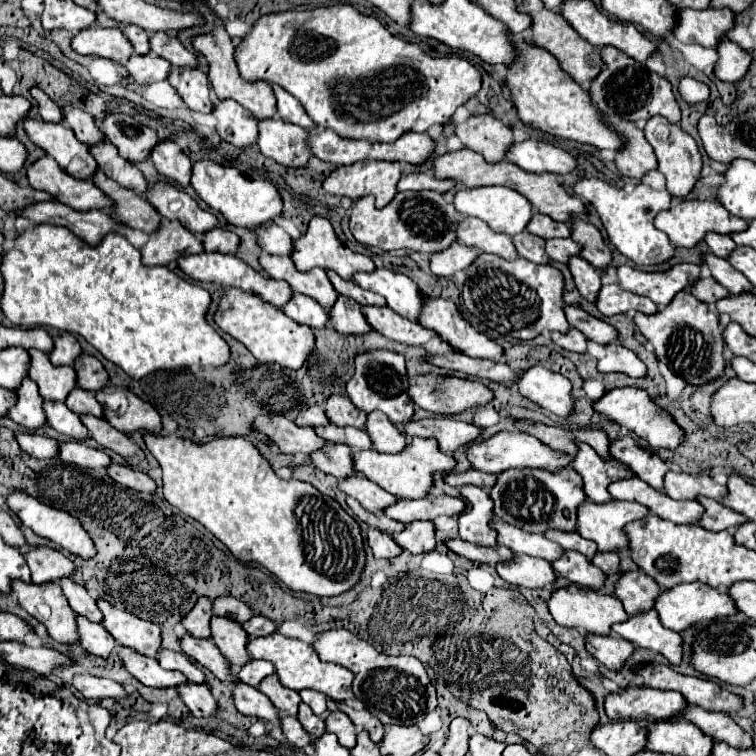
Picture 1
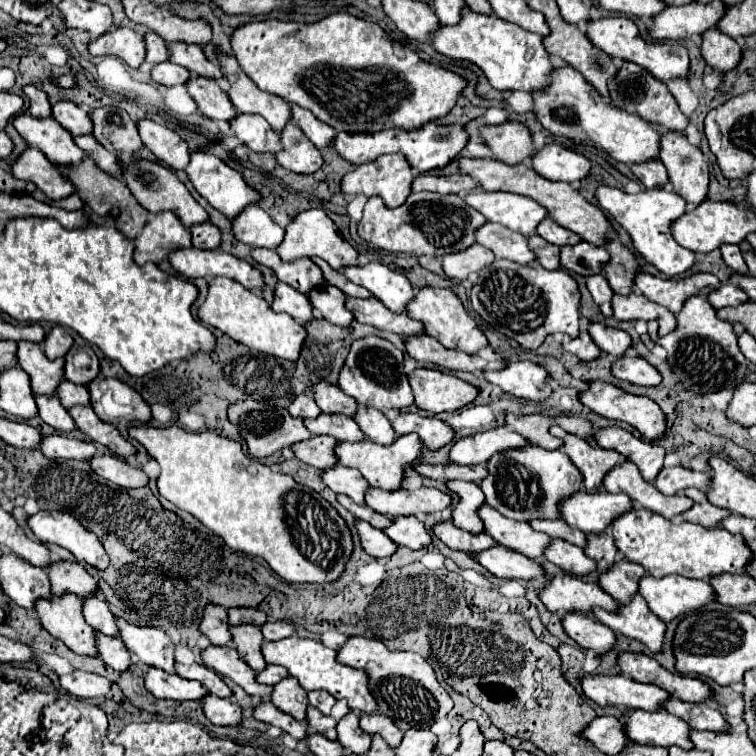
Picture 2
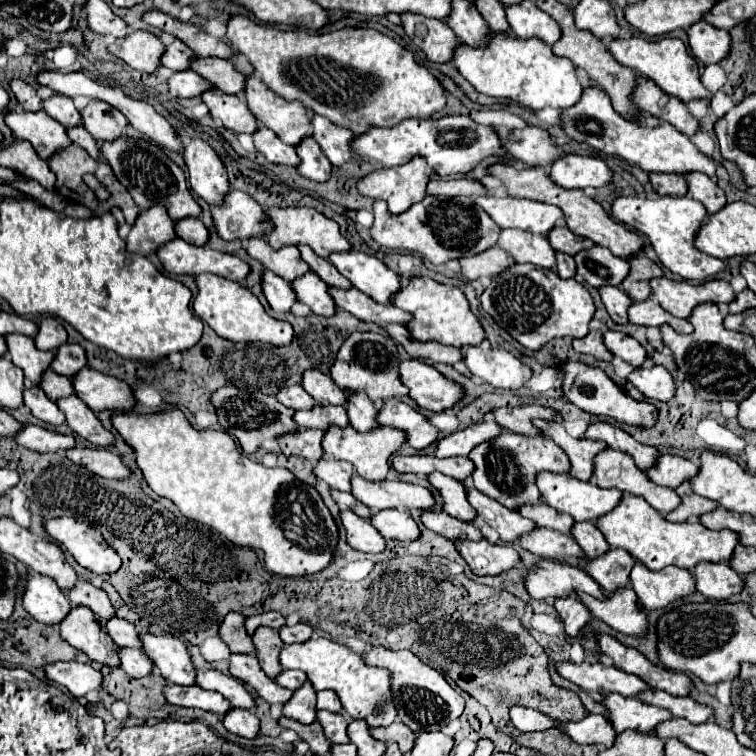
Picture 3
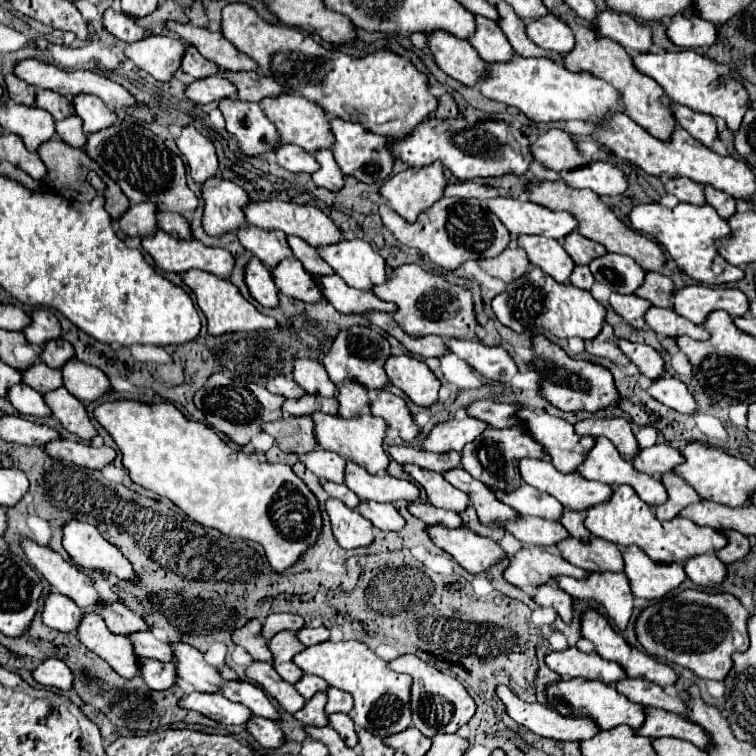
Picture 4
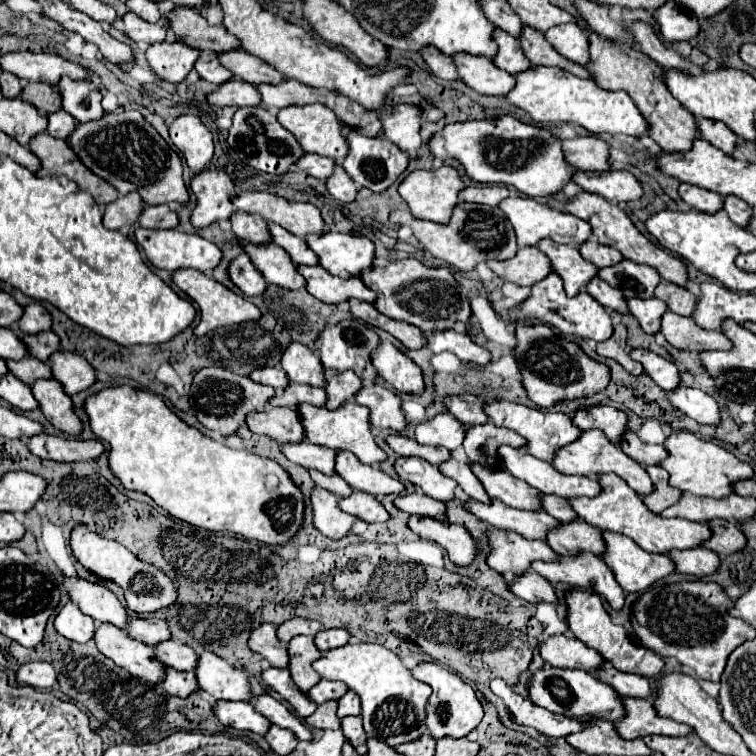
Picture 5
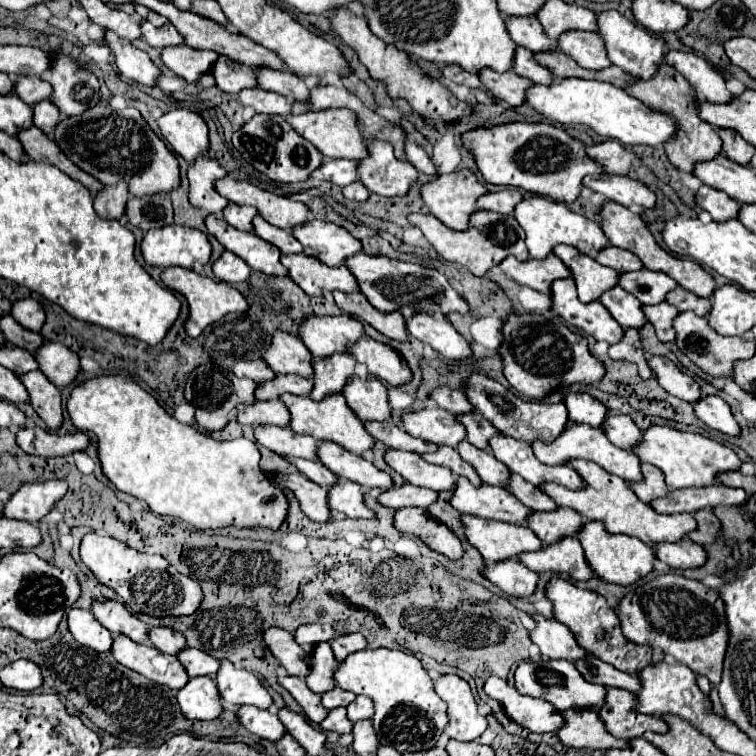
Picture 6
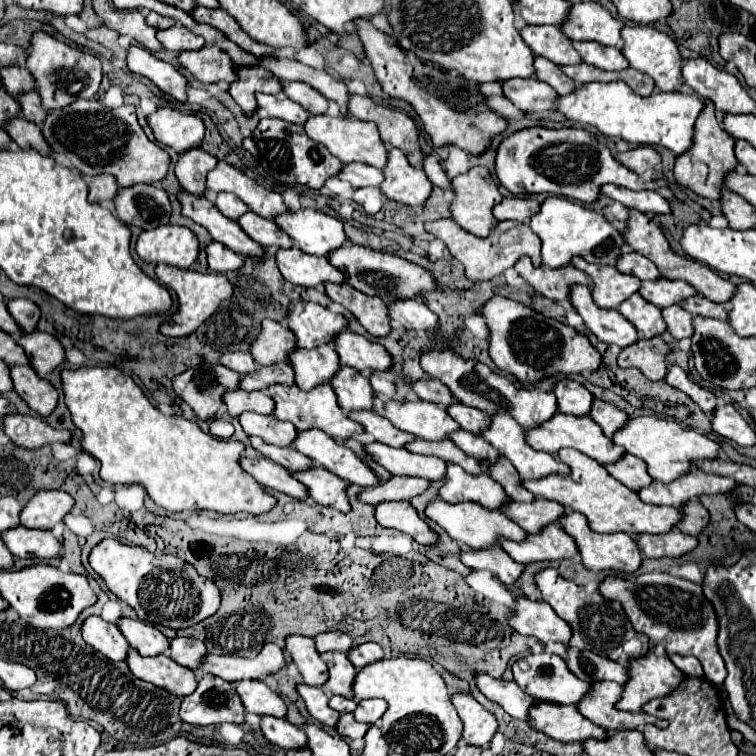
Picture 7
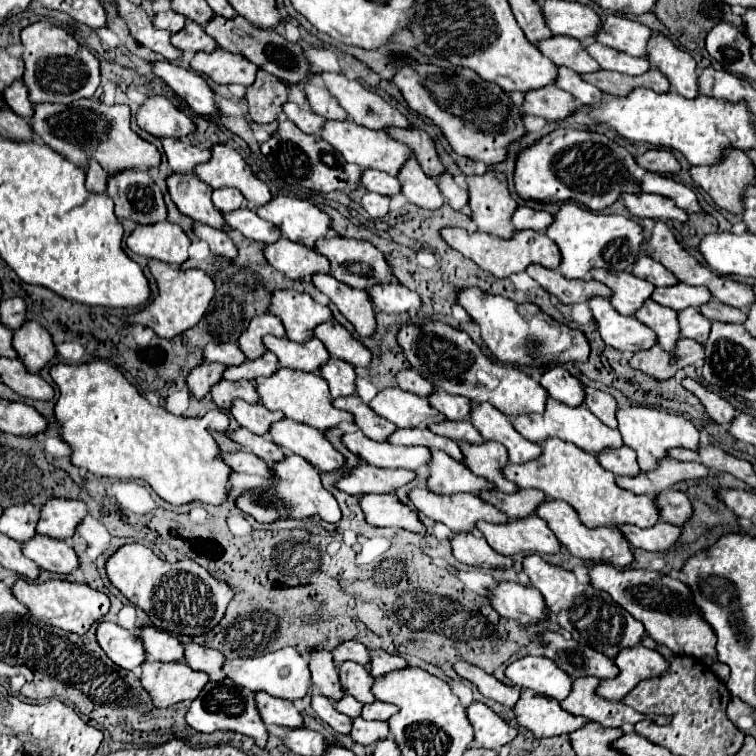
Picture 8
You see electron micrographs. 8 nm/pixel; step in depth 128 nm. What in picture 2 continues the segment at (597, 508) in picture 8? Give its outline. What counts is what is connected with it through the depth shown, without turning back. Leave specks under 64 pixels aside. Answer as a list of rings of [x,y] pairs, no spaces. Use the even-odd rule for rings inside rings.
[[[636,506],[632,512],[614,520],[612,534],[616,548],[626,556],[626,560],[640,564],[654,578],[682,574],[686,578],[706,580],[722,572],[744,574],[746,564],[754,560],[748,544],[738,534],[730,534],[724,528],[702,528],[690,522],[670,522],[642,506]]]

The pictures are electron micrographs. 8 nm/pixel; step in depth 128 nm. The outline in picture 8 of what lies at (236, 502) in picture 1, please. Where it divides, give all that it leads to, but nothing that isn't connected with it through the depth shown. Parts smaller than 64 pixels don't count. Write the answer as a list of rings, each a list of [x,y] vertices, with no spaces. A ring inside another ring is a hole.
[[[102,360],[56,364],[50,376],[60,388],[54,412],[62,424],[64,442],[74,448],[74,466],[100,478],[140,478],[172,506],[194,500],[214,506],[226,502],[232,468],[222,460],[216,440],[198,418],[180,418],[152,406],[118,368]]]

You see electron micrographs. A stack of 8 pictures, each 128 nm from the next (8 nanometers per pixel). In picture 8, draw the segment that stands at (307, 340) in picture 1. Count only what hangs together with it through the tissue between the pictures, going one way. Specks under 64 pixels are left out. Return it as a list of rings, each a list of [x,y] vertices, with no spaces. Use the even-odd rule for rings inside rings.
[[[150,260],[148,268],[158,282],[158,298],[150,302],[140,314],[132,314],[126,320],[132,324],[140,322],[142,326],[152,328],[162,338],[174,338],[186,332],[190,326],[196,326],[214,298],[214,292],[216,292],[214,280],[204,270],[170,268],[170,264],[162,264],[160,260]]]

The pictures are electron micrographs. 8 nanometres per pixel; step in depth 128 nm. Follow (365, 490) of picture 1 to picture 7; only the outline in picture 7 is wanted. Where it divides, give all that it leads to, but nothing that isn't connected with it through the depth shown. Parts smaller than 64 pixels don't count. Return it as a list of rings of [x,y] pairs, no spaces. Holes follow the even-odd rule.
[[[246,412],[238,420],[240,420],[240,424],[248,436],[258,436],[268,444],[290,448],[298,436],[296,428],[290,422],[282,422],[274,416],[262,416],[262,414]]]

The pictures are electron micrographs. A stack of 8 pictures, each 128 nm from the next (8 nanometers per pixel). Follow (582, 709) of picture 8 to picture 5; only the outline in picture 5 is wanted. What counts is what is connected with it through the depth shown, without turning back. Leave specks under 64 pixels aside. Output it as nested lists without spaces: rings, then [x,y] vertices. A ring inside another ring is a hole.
[[[626,698],[626,722],[614,722],[618,734],[626,740],[644,738],[650,734],[660,736],[686,736],[694,730],[686,724],[664,718],[656,712],[652,702],[642,698]]]

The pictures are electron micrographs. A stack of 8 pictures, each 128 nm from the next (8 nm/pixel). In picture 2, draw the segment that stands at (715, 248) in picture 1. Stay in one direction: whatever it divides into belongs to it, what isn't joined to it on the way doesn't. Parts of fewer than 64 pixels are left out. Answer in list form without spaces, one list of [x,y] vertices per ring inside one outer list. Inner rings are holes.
[[[722,244],[722,246],[720,246],[720,252],[722,252],[722,260],[724,260],[734,272],[744,272],[744,274],[748,274],[738,244]]]

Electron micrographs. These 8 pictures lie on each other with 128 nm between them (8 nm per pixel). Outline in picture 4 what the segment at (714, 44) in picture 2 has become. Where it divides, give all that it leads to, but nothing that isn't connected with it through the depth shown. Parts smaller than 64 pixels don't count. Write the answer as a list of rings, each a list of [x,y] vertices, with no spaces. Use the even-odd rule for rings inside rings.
[[[692,10],[672,18],[668,26],[668,38],[680,48],[710,48],[718,42],[716,26],[708,20],[698,18]]]

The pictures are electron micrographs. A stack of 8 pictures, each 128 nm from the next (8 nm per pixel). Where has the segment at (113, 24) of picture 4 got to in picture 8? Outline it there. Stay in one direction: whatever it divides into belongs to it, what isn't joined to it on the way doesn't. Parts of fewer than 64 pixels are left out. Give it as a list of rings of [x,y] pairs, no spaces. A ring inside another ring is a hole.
[[[190,22],[190,28],[182,28],[180,32],[172,34],[170,42],[174,48],[190,50],[190,52],[212,52],[218,46],[214,38],[210,38],[204,32],[204,28],[196,22]]]

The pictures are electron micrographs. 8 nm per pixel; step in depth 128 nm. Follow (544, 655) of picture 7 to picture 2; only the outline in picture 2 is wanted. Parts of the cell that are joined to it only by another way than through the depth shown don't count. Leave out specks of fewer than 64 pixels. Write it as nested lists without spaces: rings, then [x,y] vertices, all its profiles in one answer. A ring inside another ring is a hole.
[[[630,710],[630,716],[626,720],[628,738],[636,744],[646,746],[682,746],[684,750],[692,750],[694,742],[690,740],[692,728],[682,722],[682,718],[658,710],[658,712],[646,712],[646,710]]]

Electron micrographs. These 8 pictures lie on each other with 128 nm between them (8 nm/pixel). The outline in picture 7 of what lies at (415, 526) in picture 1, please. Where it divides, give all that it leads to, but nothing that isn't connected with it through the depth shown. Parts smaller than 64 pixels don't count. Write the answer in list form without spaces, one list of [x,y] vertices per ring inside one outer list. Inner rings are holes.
[[[314,466],[306,472],[294,472],[294,478],[298,478],[306,488],[310,490],[310,496],[320,506],[332,506],[340,512],[350,512],[350,502],[346,496],[348,484],[332,474],[330,470],[324,470],[320,466]]]

